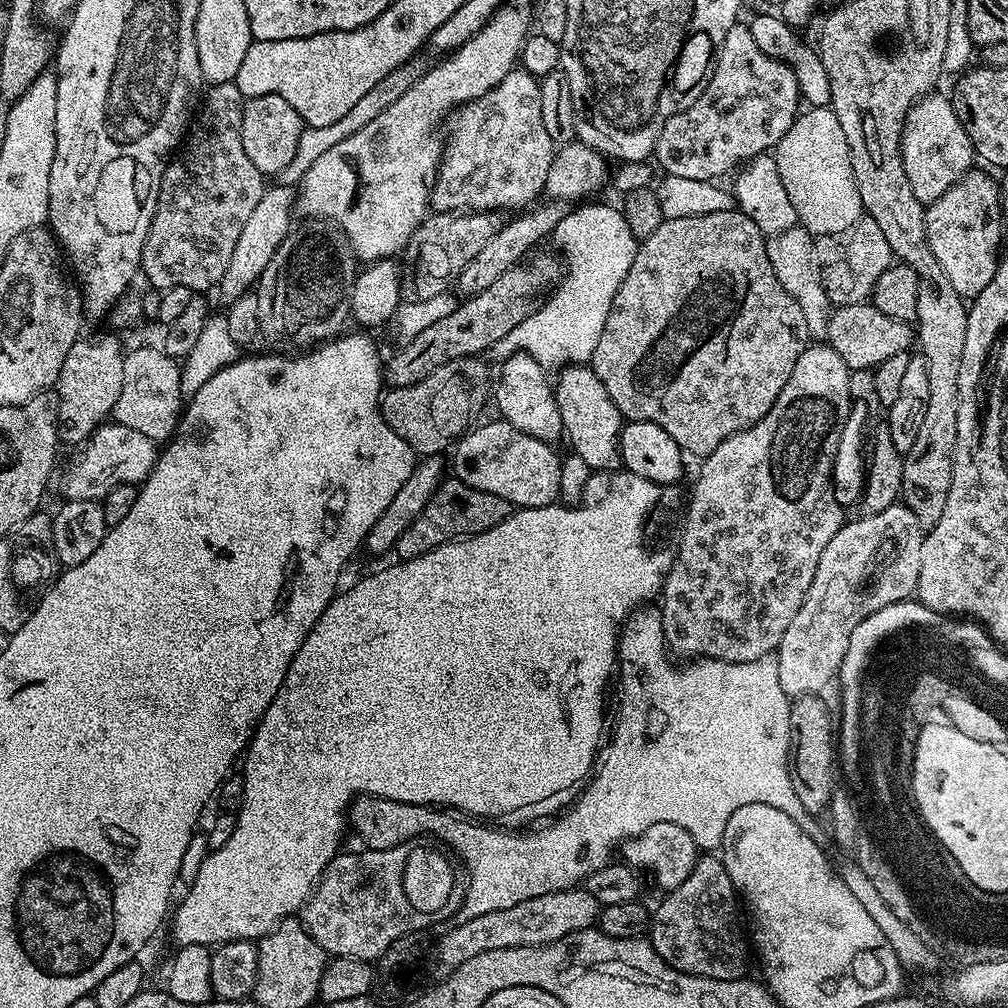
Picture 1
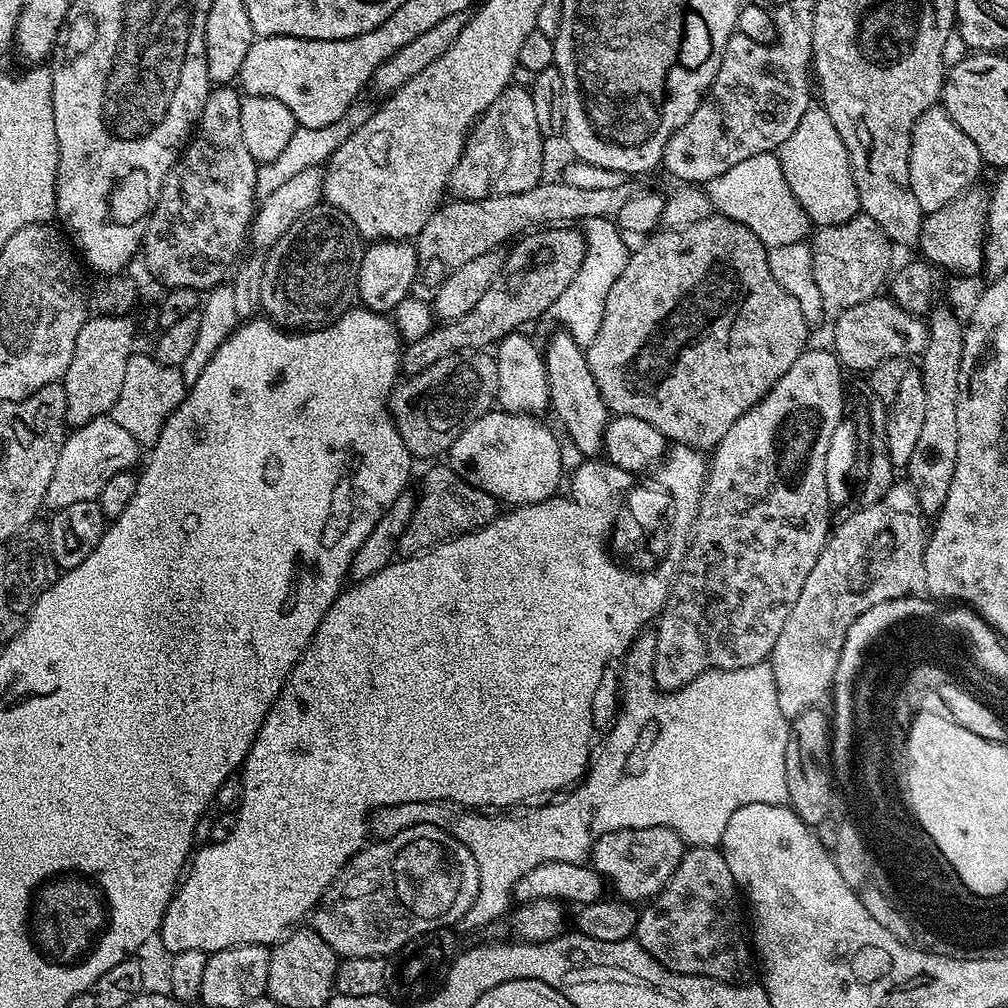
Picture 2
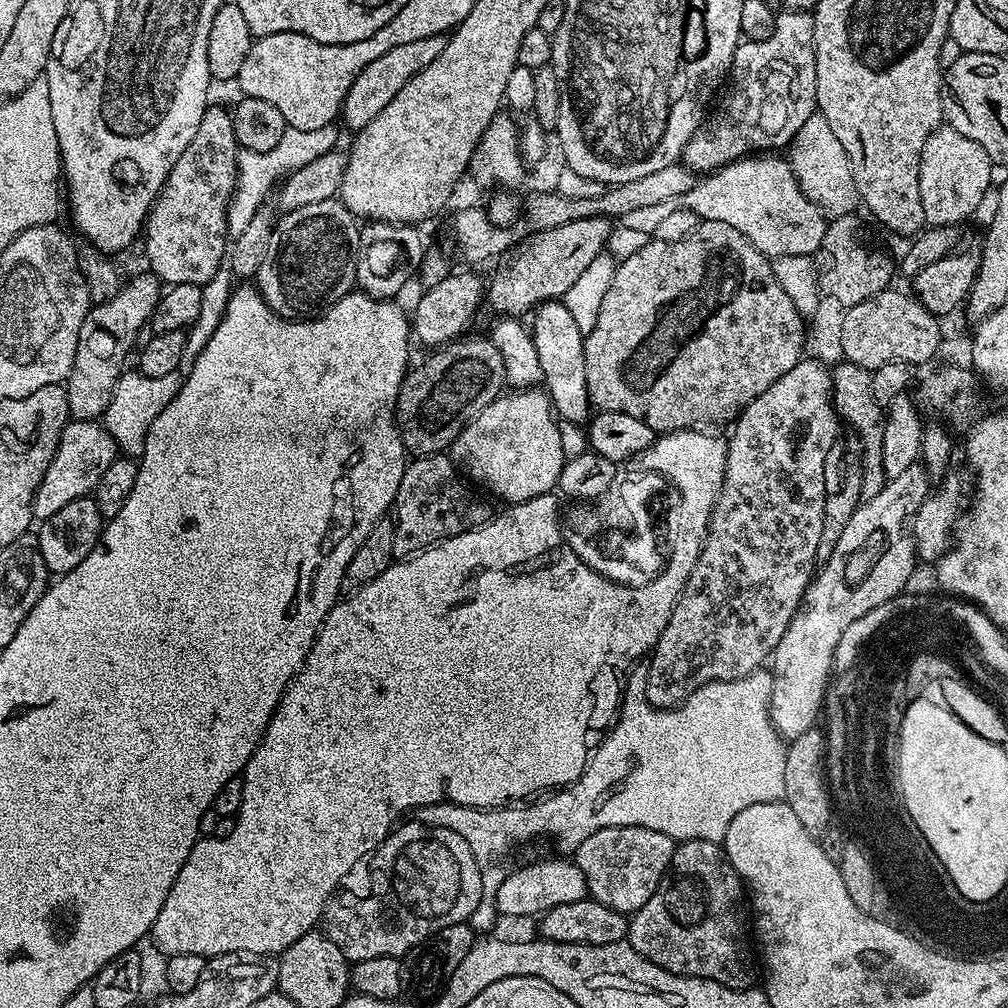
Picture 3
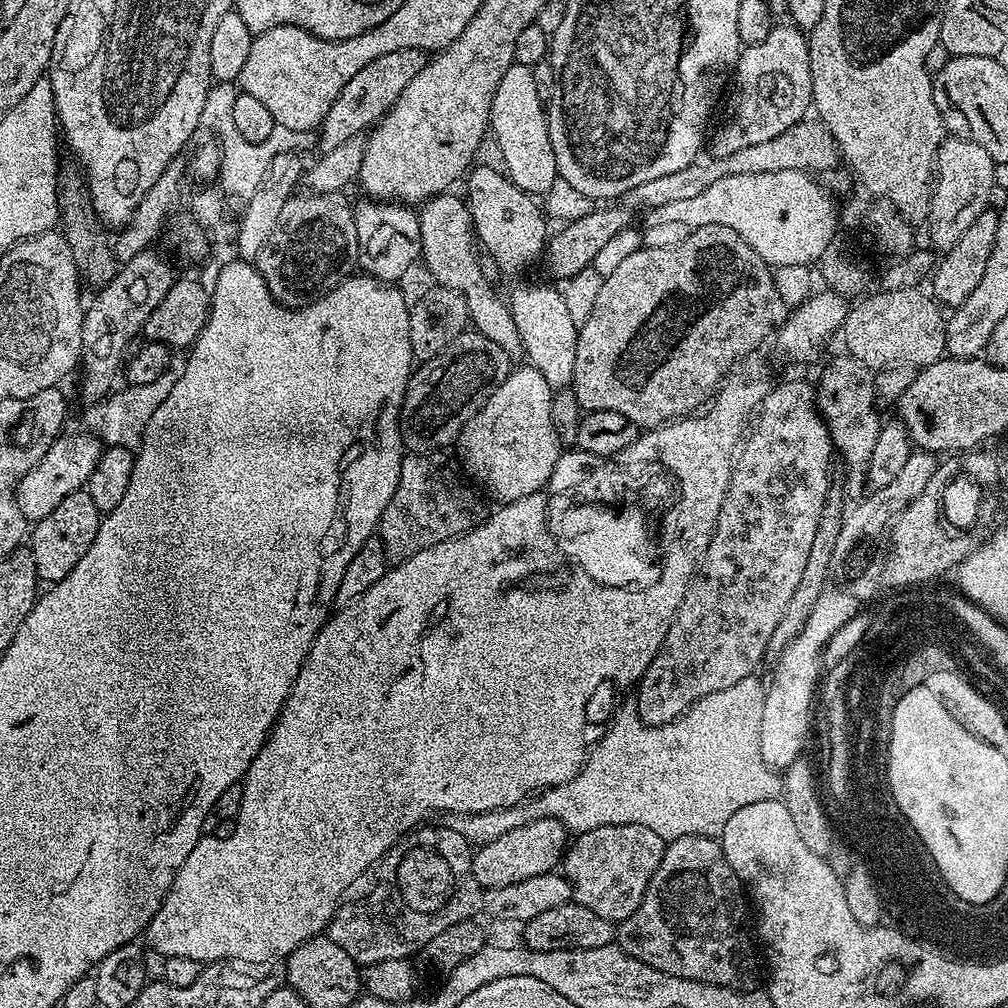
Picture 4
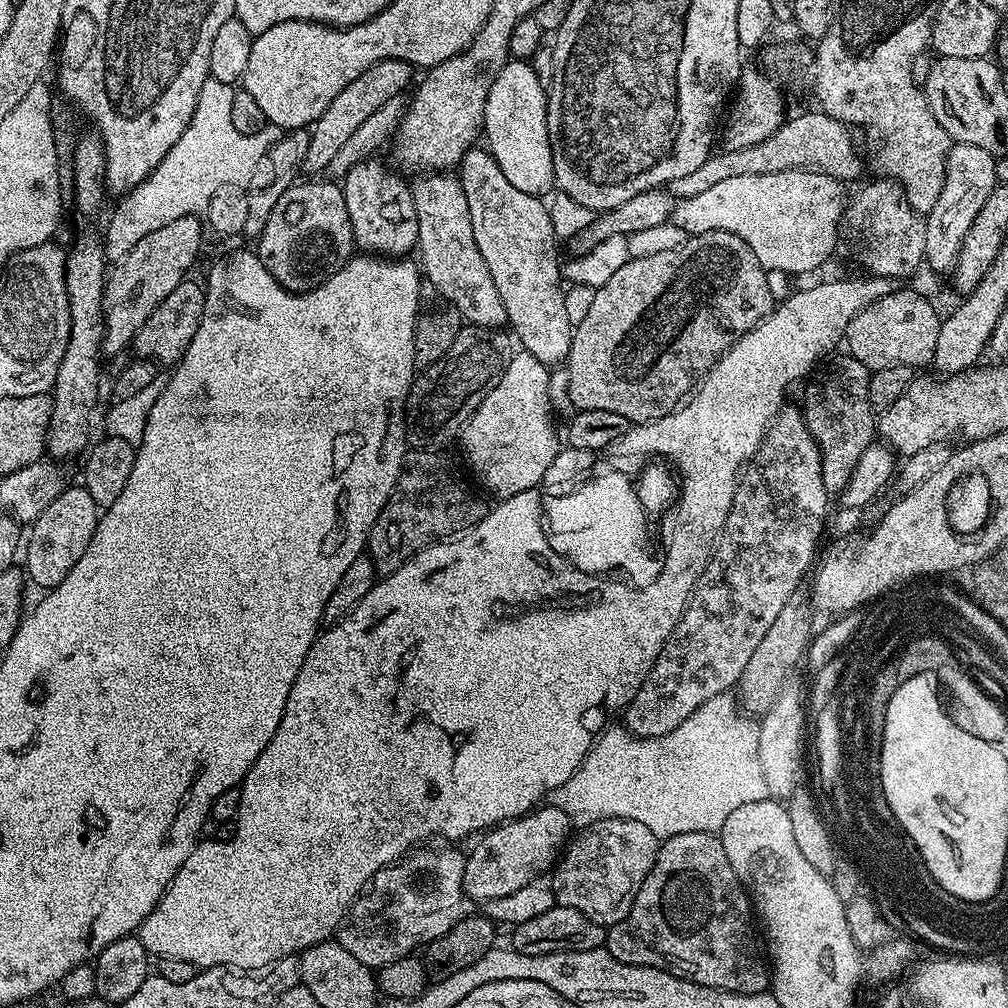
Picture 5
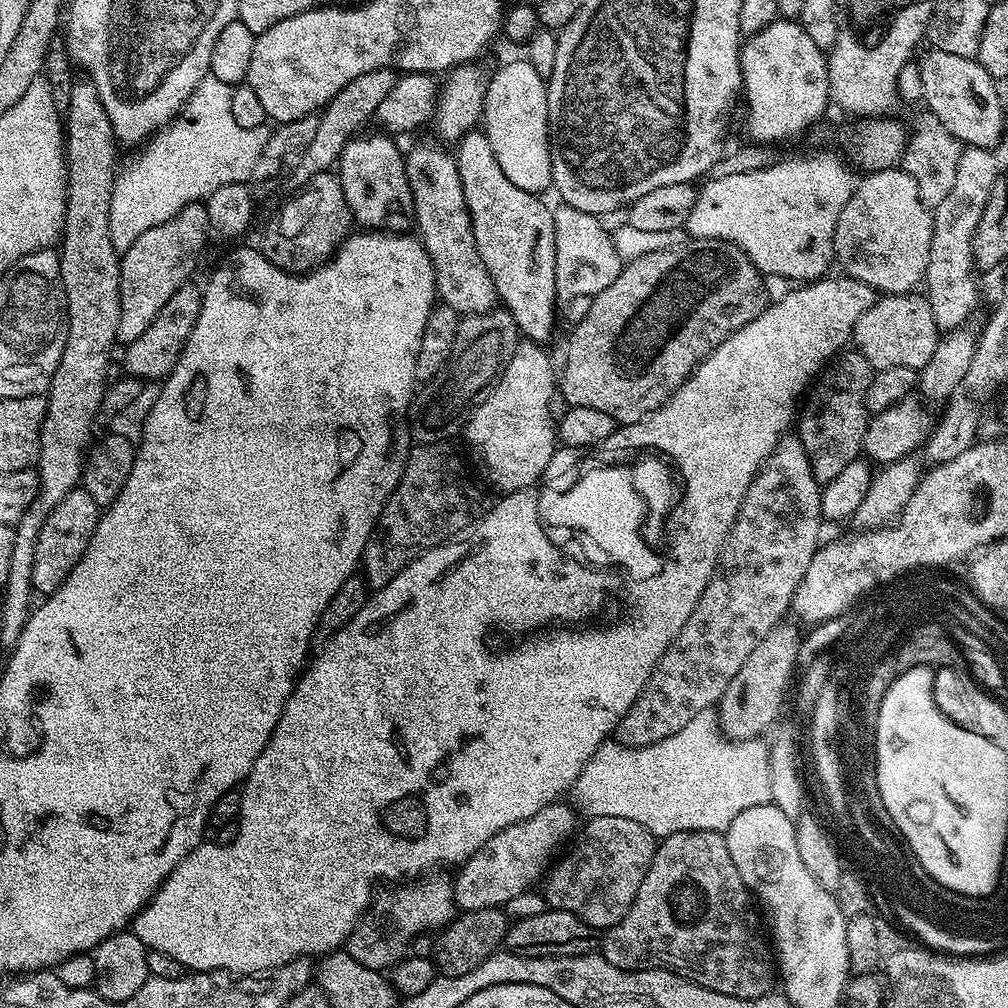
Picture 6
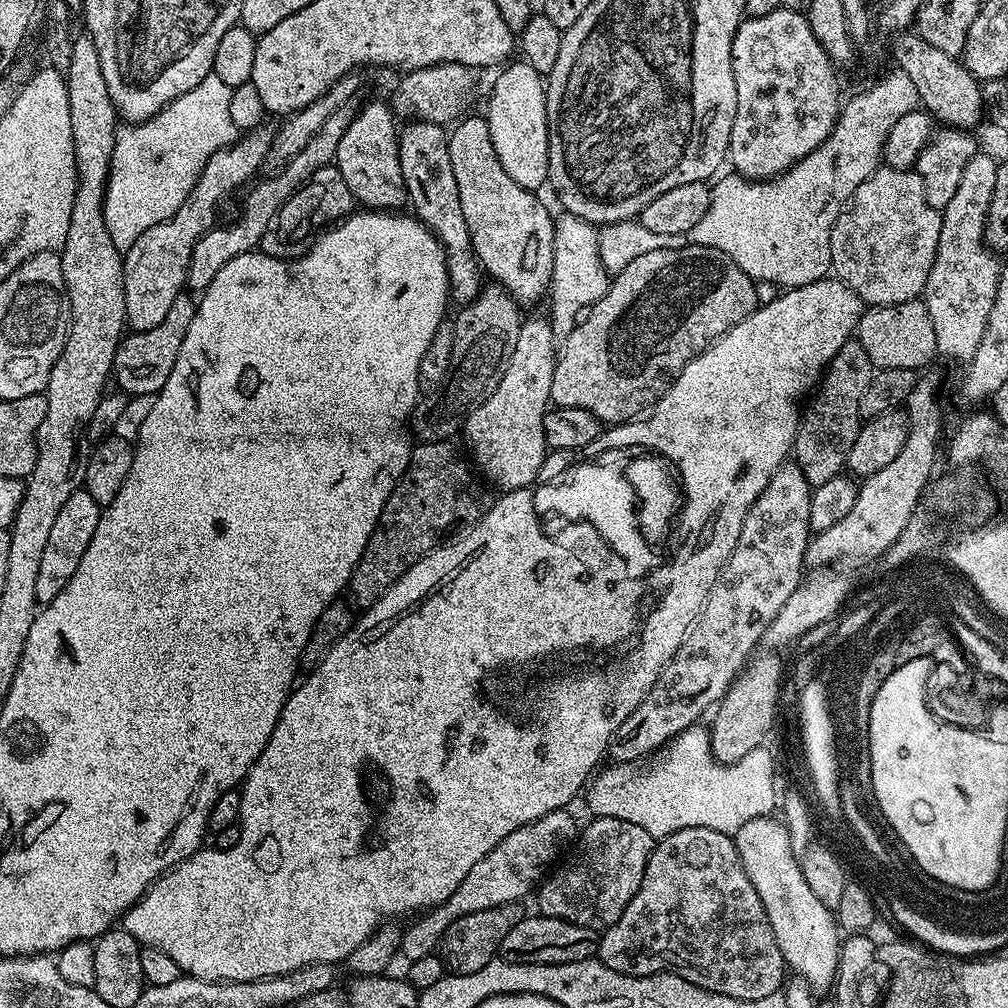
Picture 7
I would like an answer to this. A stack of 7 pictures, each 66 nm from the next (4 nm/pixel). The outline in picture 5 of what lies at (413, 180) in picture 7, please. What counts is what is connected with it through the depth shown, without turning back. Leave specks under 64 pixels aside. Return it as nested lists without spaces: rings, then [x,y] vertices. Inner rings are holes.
[[[430,172],[417,180],[420,181],[414,184],[412,197],[418,214],[416,242],[423,279],[427,283],[429,280],[433,290],[445,296],[469,325],[503,329],[508,323],[506,306],[502,306],[498,286],[494,286],[494,278],[490,278],[490,270],[486,270],[486,258],[482,258],[478,242],[474,242],[470,202],[466,202],[466,190],[462,190],[459,175]]]

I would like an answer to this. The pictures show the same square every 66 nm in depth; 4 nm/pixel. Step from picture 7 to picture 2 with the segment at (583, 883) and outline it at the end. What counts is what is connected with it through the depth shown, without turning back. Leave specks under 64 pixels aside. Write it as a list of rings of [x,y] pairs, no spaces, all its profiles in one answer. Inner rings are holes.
[[[623,828],[621,832],[602,834],[602,838],[597,840],[596,845],[592,847],[590,864],[604,877],[605,881],[616,880],[616,888],[620,891],[617,893],[621,897],[648,896],[647,898],[652,898],[660,891],[661,882],[669,880],[674,874],[685,851],[684,839],[675,834],[653,835],[647,828]],[[652,836],[656,837],[652,840]],[[651,844],[652,853],[648,853],[648,847]]]

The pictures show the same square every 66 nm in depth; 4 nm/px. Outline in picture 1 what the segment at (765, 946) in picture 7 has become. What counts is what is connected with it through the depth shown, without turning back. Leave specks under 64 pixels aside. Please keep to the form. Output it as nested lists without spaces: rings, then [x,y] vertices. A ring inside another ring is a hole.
[[[716,854],[701,855],[688,871],[688,877],[669,892],[672,893],[654,908],[650,916],[652,949],[671,968],[691,976],[718,980],[747,977],[750,944],[744,941],[738,893],[723,859]]]

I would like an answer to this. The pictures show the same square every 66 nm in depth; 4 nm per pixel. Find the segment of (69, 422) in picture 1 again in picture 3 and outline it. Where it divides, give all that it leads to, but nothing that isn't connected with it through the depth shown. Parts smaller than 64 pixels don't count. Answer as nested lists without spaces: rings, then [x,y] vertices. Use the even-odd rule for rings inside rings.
[[[144,270],[133,280],[125,279],[122,287],[109,301],[92,304],[78,334],[78,350],[74,354],[74,366],[66,381],[68,389],[68,413],[73,419],[94,420],[103,417],[111,404],[116,384],[125,371],[124,359],[133,351],[135,335],[143,324],[152,319],[154,306],[160,300],[161,281]]]

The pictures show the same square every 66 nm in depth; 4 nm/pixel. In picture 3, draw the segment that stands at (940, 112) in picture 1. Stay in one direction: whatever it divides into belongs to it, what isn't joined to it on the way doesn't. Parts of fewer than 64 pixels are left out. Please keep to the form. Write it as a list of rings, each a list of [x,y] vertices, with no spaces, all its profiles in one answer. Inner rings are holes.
[[[941,126],[926,138],[926,146],[920,151],[918,166],[918,194],[922,194],[922,210],[925,225],[933,228],[960,226],[967,216],[976,212],[976,207],[984,200],[984,195],[993,187],[992,159],[978,146],[970,142],[966,134]],[[992,184],[992,185],[991,185]]]

